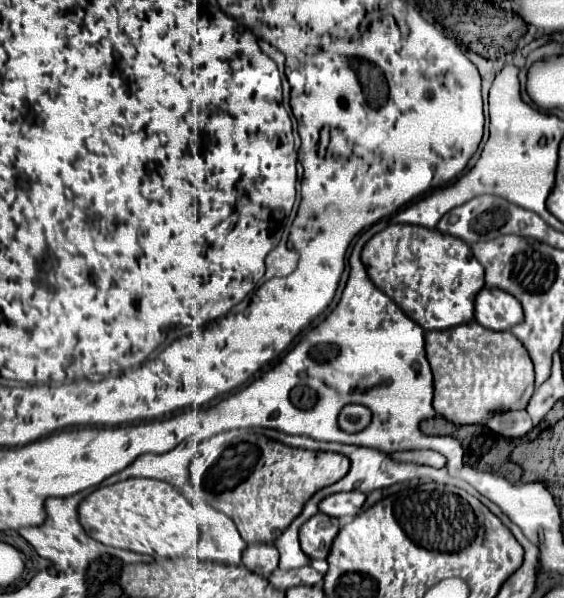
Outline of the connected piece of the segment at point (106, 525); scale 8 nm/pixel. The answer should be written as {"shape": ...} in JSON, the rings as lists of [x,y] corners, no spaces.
{"shape":[[[126,479],[96,489],[80,503],[78,521],[88,537],[96,539],[98,543],[144,553],[155,561],[188,555],[198,543],[200,535],[192,505],[184,493],[156,479]]]}

